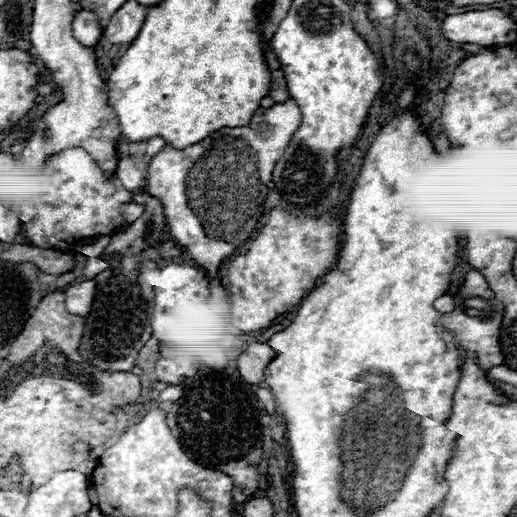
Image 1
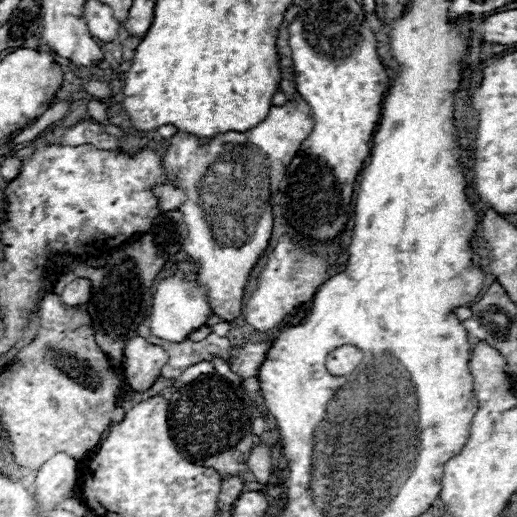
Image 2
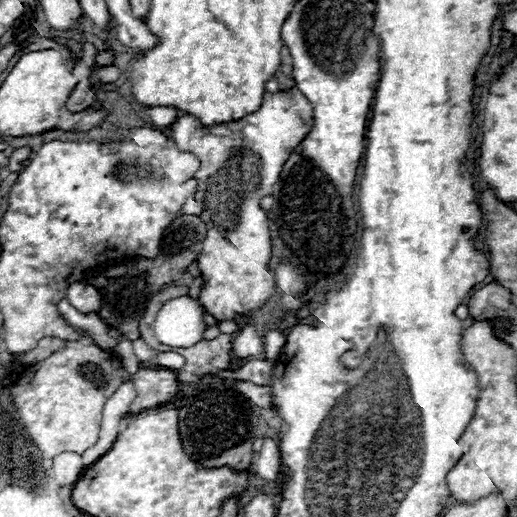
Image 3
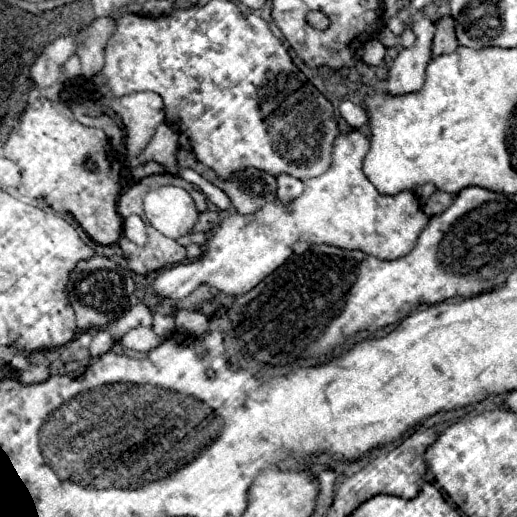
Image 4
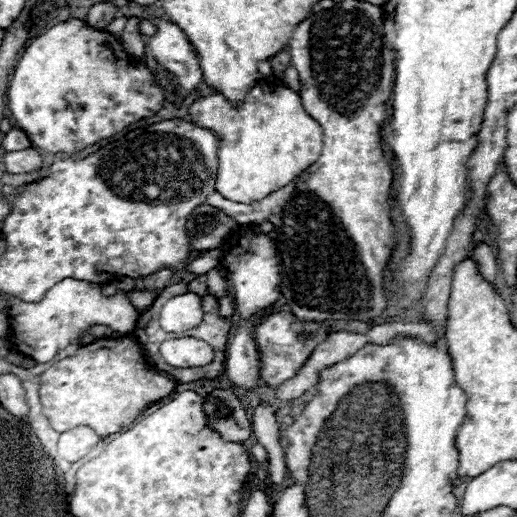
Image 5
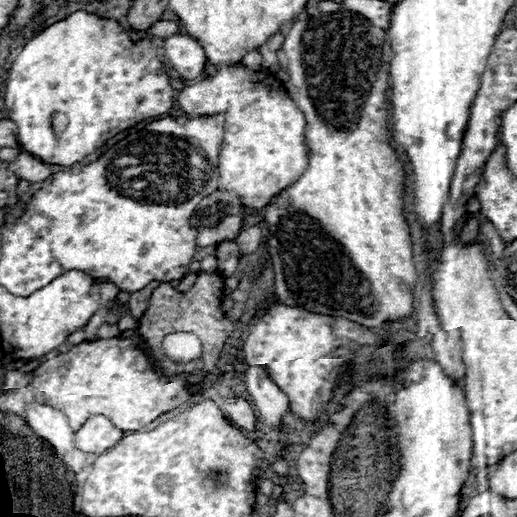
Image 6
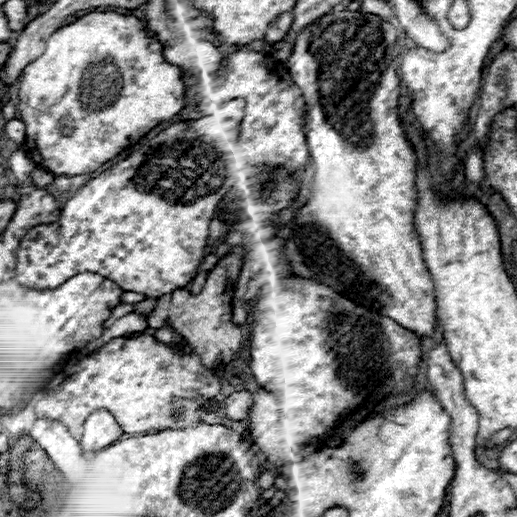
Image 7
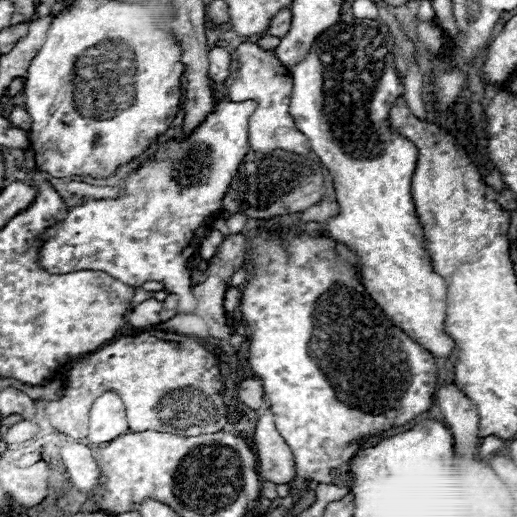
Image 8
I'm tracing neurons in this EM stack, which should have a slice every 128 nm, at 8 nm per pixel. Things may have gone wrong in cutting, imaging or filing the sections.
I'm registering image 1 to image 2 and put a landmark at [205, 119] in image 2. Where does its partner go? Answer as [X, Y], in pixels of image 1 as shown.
[197, 115]

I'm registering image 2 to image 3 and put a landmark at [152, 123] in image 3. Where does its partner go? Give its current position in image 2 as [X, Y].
[156, 128]

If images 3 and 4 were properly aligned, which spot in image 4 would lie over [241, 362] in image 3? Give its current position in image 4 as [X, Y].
[161, 283]

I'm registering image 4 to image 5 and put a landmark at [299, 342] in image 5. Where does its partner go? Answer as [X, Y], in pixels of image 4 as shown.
[201, 332]

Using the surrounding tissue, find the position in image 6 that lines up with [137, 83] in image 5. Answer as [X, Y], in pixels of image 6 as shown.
[128, 84]

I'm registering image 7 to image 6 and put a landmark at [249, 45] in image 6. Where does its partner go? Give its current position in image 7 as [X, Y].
[257, 40]

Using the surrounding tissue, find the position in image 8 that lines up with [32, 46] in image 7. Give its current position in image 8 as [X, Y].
[31, 42]

